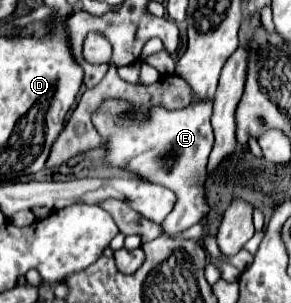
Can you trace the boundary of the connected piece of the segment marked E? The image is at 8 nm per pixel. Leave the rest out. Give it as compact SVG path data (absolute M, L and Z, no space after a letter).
M197 99L177 111L151 109L149 119L141 125L129 117L129 109L131 107L123 101L105 101L103 109L95 113L95 127L107 137L107 161L137 171L147 181L175 191L177 203L161 227L165 235L179 235L203 217L201 203L205 203L205 193L199 189L199 181L203 181L203 169L207 167L207 157L213 149L213 99Z

